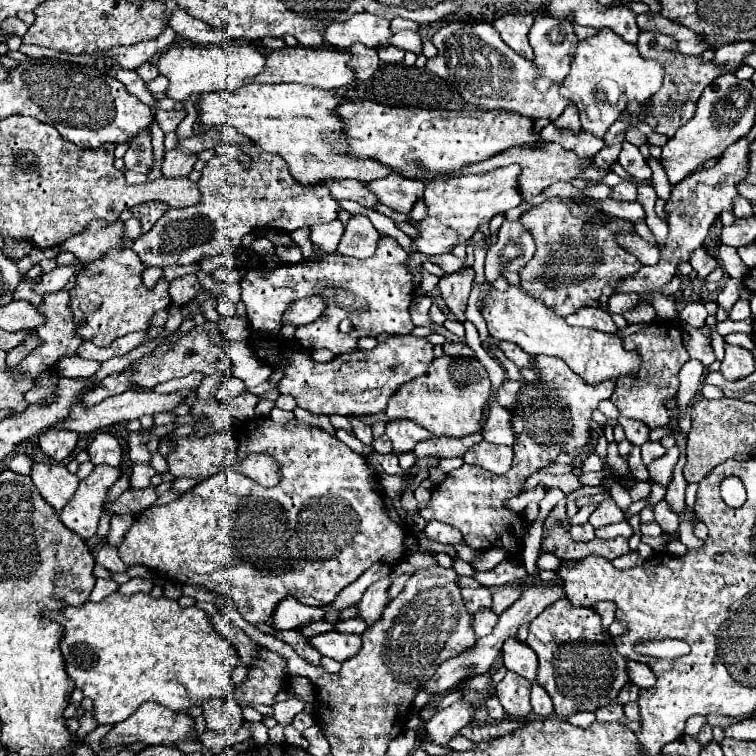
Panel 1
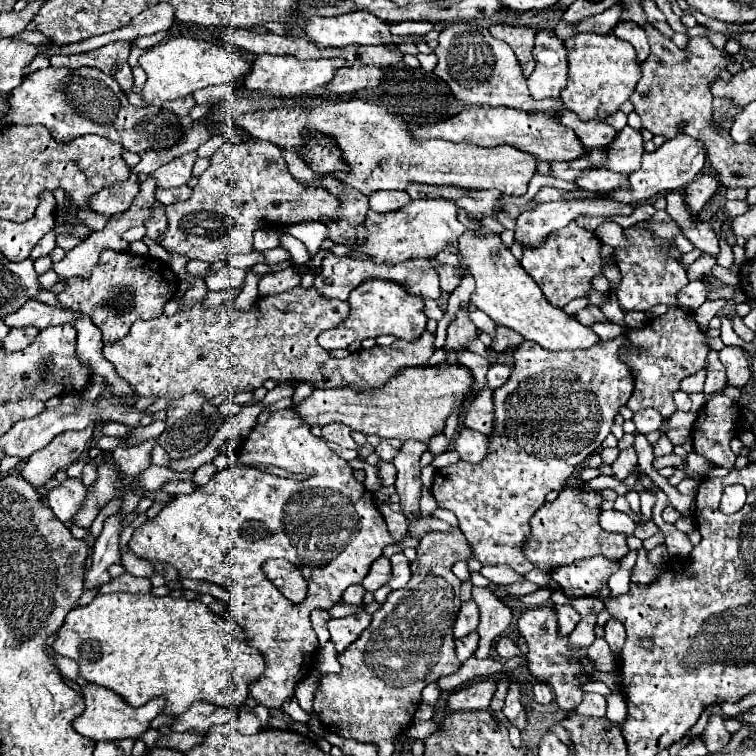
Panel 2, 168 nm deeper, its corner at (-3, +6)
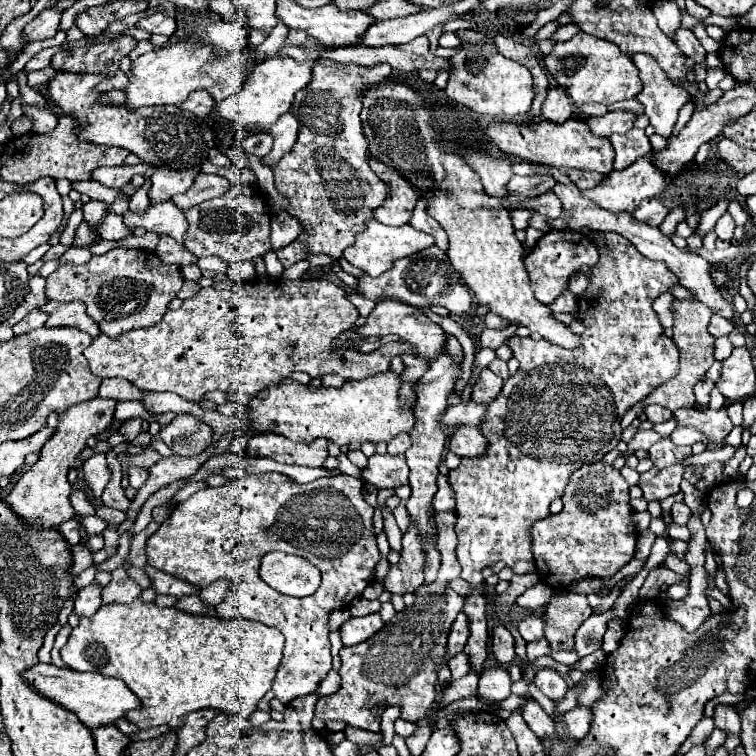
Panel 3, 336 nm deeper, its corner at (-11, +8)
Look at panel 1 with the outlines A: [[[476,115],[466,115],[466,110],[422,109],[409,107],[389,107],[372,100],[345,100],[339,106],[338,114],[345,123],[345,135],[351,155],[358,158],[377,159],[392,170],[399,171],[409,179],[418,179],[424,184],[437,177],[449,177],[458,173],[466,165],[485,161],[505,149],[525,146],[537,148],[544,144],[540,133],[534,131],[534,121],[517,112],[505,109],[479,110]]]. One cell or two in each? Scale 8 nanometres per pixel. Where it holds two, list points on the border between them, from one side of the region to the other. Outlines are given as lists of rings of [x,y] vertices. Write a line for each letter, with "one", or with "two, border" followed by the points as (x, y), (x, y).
A: one

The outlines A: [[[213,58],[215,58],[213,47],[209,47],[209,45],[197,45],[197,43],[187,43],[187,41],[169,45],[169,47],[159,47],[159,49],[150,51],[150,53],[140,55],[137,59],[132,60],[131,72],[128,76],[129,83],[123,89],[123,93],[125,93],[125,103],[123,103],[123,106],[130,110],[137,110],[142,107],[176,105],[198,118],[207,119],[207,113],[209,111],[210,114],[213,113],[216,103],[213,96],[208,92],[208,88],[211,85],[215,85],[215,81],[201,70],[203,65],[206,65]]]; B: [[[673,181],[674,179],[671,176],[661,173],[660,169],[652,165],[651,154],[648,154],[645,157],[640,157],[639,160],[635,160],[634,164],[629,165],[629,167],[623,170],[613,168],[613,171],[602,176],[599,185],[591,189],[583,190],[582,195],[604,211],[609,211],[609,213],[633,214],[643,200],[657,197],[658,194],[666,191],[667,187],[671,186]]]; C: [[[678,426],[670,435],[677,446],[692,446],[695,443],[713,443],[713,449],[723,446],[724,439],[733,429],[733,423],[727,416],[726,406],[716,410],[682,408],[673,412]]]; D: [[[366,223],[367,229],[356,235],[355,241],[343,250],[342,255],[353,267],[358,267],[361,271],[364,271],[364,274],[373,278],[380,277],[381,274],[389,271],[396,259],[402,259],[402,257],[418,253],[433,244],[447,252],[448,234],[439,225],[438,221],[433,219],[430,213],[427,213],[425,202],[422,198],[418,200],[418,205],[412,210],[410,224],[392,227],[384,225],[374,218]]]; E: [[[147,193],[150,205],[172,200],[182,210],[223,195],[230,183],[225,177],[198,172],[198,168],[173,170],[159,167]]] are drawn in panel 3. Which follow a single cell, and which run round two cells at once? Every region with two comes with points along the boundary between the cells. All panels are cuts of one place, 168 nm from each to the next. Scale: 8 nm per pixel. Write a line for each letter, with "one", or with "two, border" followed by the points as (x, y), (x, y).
A: two, border (207, 90), (205, 88), (196, 88), (180, 106)
B: one
C: two, border (678, 426), (690, 425), (695, 427), (707, 440)
D: two, border (409, 224), (422, 232), (427, 232), (433, 238), (434, 243)
E: two, border (198, 172), (190, 186), (184, 192), (176, 194), (172, 199)

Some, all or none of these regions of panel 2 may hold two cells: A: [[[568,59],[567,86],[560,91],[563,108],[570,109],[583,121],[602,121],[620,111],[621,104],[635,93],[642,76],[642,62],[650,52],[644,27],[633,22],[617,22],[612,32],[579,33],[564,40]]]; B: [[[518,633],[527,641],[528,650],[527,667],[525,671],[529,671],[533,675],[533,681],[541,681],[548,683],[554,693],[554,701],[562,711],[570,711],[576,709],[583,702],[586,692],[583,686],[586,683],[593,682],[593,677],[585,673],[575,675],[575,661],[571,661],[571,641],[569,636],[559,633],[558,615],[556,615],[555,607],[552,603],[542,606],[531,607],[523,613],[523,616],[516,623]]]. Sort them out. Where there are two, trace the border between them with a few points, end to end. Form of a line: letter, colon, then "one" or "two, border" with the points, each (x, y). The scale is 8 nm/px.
A: two, border (611, 32), (626, 40), (634, 48), (636, 56), (641, 62)
B: one

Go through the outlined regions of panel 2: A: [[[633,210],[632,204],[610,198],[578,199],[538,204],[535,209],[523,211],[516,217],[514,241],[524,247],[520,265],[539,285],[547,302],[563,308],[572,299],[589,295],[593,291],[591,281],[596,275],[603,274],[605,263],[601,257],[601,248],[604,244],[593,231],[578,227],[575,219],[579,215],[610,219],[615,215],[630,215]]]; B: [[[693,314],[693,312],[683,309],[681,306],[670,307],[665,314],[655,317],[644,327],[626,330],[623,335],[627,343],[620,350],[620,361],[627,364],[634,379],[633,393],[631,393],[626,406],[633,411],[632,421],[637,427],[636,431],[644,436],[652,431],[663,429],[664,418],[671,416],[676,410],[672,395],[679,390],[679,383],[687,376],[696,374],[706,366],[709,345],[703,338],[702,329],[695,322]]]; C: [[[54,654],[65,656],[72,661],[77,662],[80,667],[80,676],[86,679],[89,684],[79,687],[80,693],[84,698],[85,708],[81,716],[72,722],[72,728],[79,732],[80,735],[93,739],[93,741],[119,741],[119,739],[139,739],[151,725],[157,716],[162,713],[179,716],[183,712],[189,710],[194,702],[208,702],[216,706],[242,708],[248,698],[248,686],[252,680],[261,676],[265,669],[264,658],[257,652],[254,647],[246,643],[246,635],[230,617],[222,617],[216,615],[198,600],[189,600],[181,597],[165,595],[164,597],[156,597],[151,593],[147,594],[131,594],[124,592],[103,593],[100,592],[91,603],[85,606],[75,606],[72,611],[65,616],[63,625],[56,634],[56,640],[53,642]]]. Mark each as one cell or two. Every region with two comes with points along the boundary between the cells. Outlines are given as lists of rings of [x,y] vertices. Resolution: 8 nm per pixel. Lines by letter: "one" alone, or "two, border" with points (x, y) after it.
A: two, border (574, 220), (553, 230), (542, 244), (534, 247), (524, 247)
B: two, border (633, 414), (640, 408), (650, 407), (654, 408), (663, 418)
C: two, border (89, 684), (98, 684), (110, 689), (134, 707), (161, 695), (165, 699), (164, 712)

